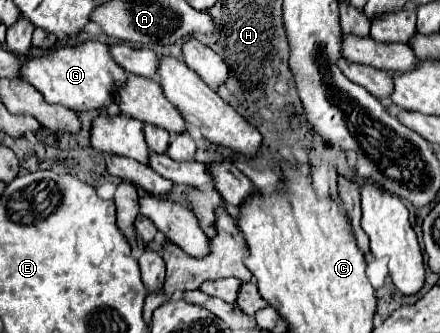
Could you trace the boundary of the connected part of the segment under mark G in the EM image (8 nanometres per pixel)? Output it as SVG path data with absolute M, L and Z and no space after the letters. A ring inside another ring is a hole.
M85 41L73 47L51 49L41 57L27 57L21 63L19 75L37 91L41 91L45 101L61 103L77 113L89 109L107 109L113 101L113 89L117 89L125 81L125 69L121 69L109 57L107 45L99 41Z

